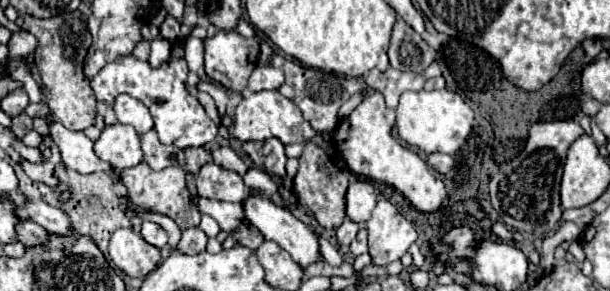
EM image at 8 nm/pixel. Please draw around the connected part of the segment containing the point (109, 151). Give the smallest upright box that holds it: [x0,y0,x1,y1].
[94,124,142,170]

